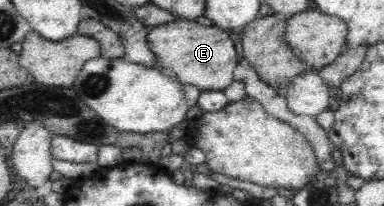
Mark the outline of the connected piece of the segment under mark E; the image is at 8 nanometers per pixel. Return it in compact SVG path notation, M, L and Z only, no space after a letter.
M177 18L169 24L151 27L145 35L145 42L155 56L157 67L175 75L184 86L195 85L203 91L223 91L234 80L237 51L225 31Z

